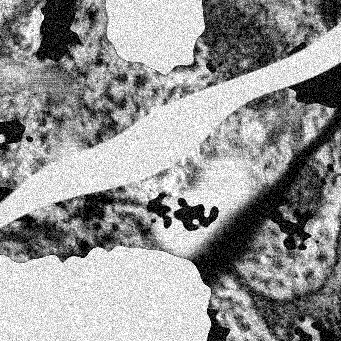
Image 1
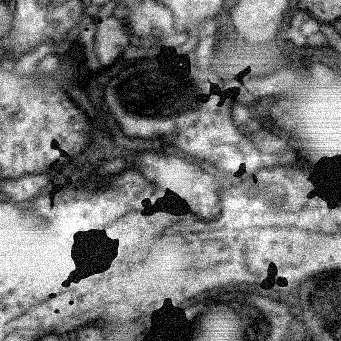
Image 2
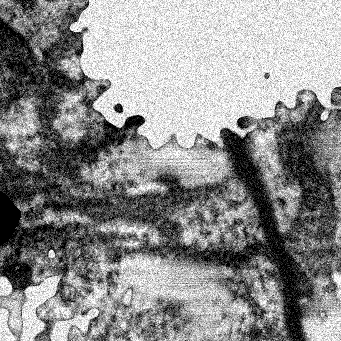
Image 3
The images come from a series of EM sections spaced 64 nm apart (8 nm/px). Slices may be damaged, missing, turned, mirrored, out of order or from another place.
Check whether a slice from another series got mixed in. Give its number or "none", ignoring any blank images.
2

